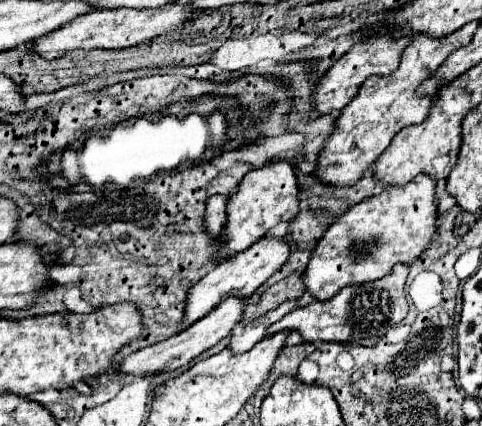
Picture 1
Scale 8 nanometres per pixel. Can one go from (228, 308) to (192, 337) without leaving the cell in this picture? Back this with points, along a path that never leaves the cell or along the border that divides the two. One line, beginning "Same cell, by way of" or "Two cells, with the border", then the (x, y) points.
Same cell, by way of (210, 325)

